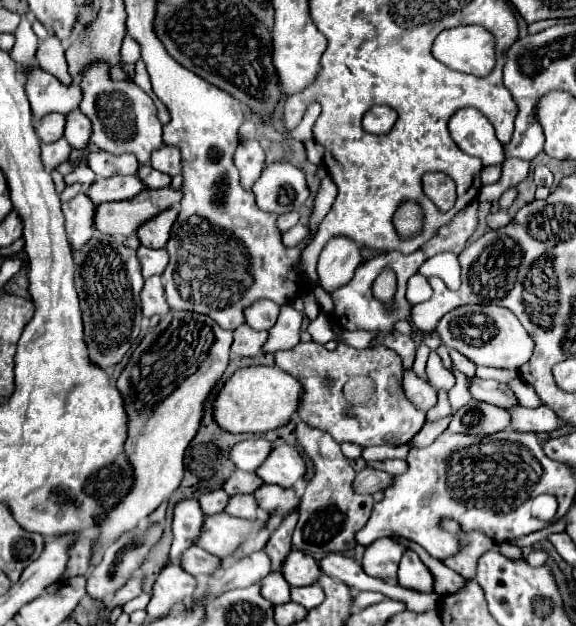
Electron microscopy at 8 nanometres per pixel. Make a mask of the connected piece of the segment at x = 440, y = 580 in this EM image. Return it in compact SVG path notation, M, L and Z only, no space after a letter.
M405 541L415 553L419 553L419 557L421 557L421 561L425 561L425 565L429 565L429 569L431 569L431 573L433 573L433 577L435 577L435 593L437 595L449 595L449 593L457 593L457 589L461 589L463 587L463 583L467 583L467 579L465 577L461 577L459 573L455 573L453 569L449 569L449 567L445 567L441 561L437 561L437 559L433 559L433 557L427 557L425 555L425 551L419 547L419 545L415 545L415 543L409 543L409 541Z

